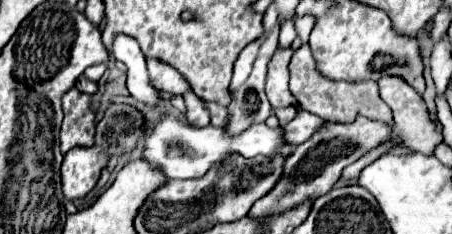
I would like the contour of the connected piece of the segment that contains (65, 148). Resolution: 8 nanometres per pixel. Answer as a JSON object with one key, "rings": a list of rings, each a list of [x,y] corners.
{"rings":[[[71,88],[63,96],[65,120],[61,126],[61,152],[69,152],[75,146],[91,146],[95,134],[95,122],[91,112],[91,96]]]}

